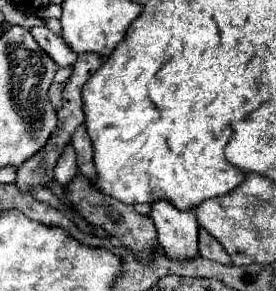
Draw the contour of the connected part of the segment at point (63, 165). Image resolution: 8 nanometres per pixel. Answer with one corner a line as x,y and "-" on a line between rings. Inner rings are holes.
69,144
65,148
65,152
61,154
59,162
57,162
57,168
55,168
55,180
59,182
59,186
65,190
71,182
71,178
75,178
77,174
77,164
75,164
75,150
73,146

